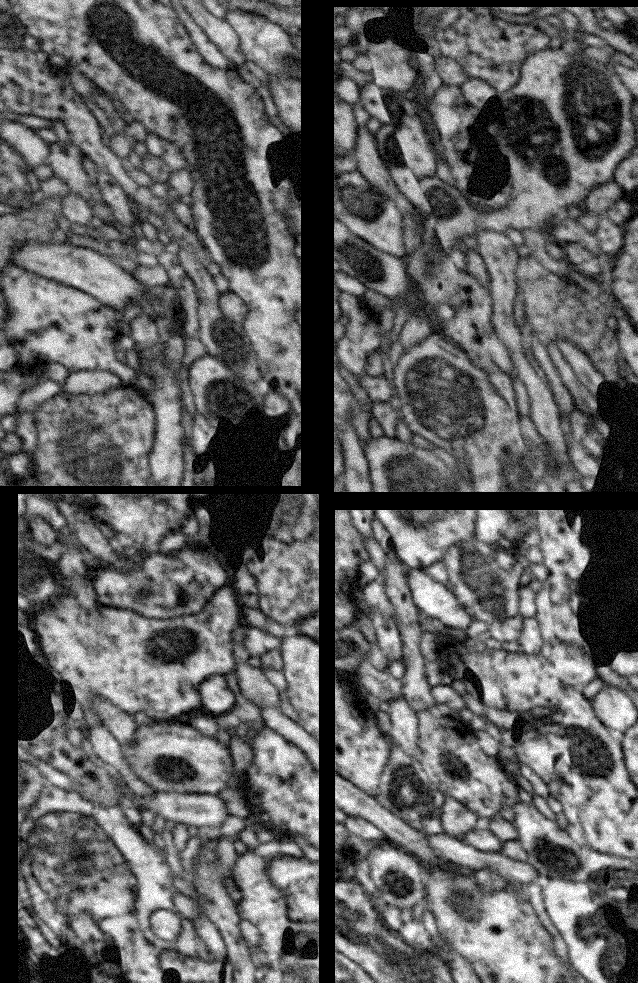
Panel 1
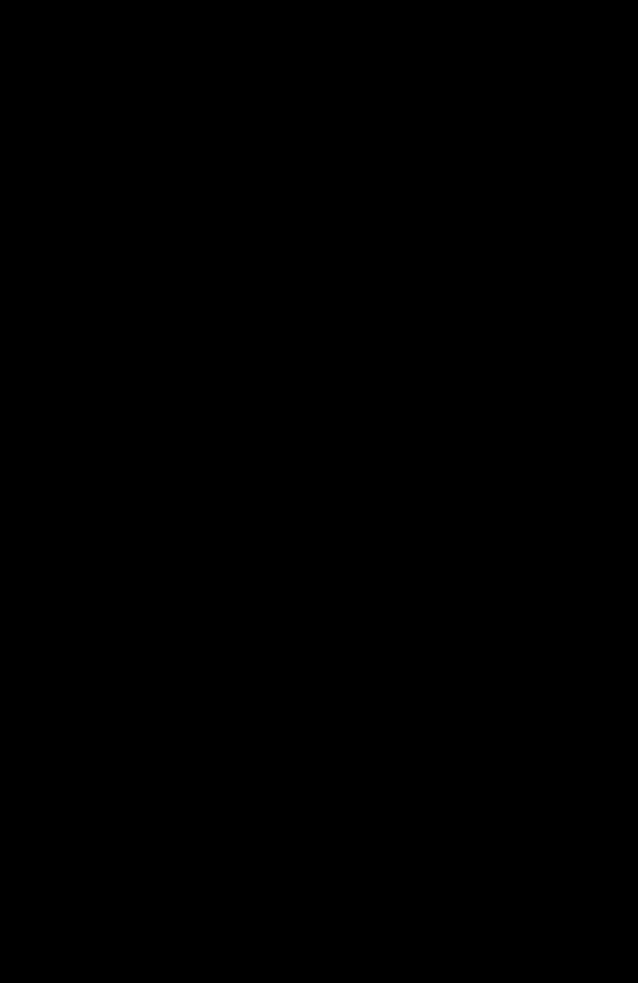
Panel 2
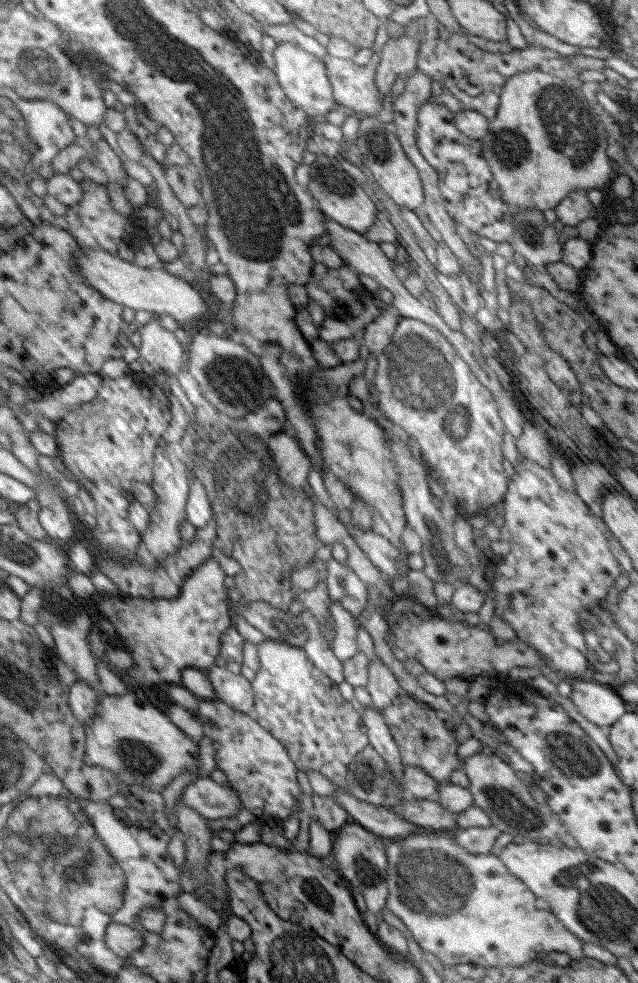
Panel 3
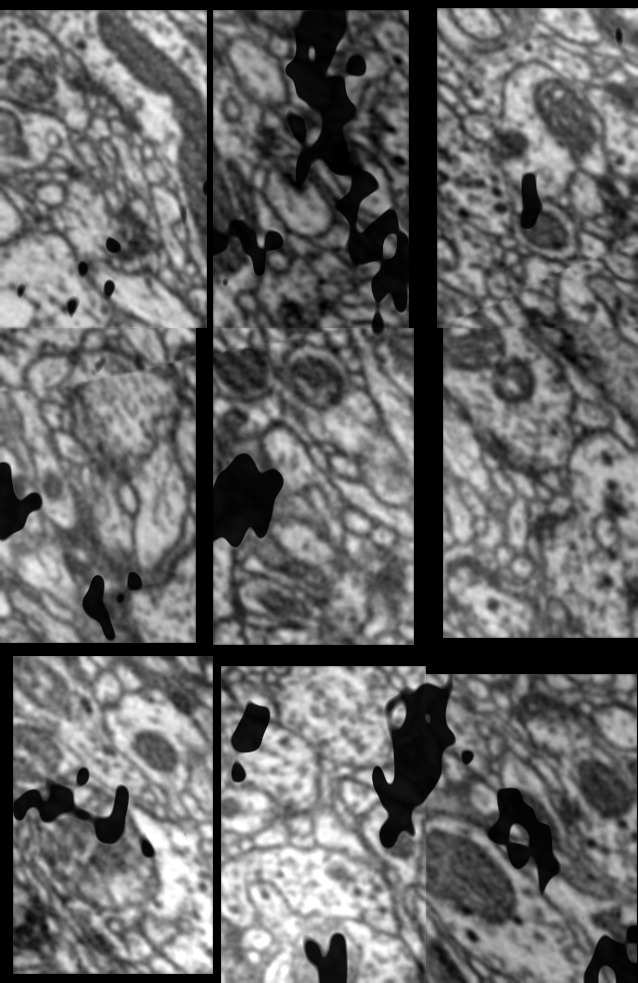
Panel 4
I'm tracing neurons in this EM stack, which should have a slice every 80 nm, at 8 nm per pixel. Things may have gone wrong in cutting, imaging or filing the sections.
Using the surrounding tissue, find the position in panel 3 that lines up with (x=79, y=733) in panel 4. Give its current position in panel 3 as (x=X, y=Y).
(x=52, y=739)

